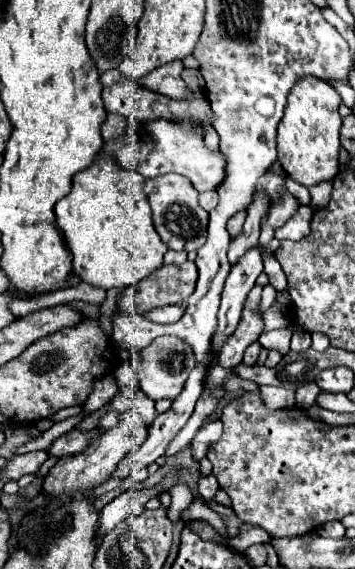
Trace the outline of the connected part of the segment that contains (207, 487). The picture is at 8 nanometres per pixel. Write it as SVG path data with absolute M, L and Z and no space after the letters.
M207 476L207 478L199 478L199 492L205 500L213 500L215 498L215 492L219 490L219 484L213 476Z

